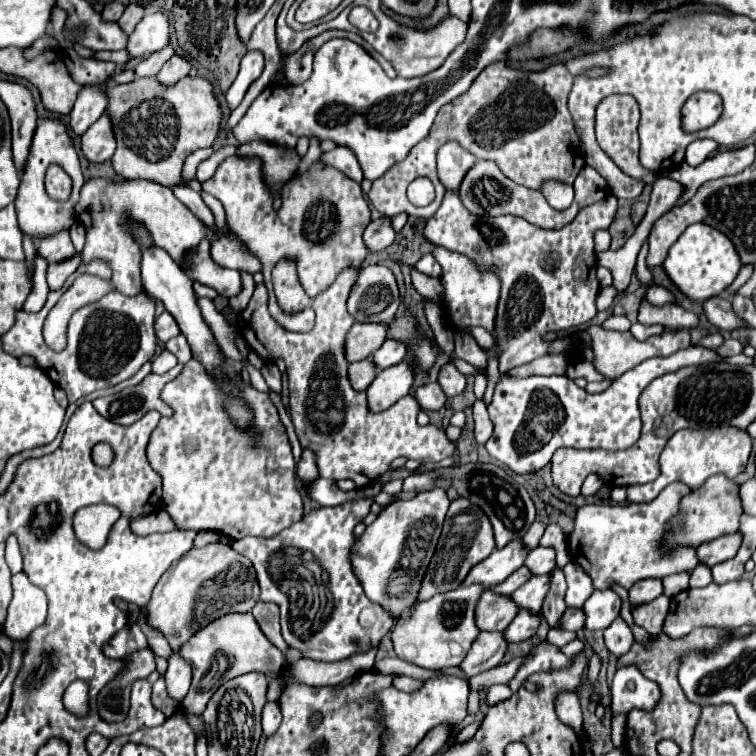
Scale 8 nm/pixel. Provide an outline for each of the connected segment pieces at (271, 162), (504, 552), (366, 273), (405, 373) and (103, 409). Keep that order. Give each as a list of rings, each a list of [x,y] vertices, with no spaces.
[[[260,140],[248,142],[238,146],[236,156],[242,158],[258,158],[262,162],[262,176],[264,176],[264,184],[270,188],[272,196],[274,196],[274,206],[278,204],[280,208],[280,188],[294,176],[300,158],[296,152],[288,152],[288,156],[284,156],[284,152],[280,152],[280,148],[272,148],[272,144],[260,144]]]
[[[514,540],[512,544],[508,544],[508,548],[494,550],[486,560],[476,564],[468,572],[468,576],[462,582],[462,586],[482,584],[486,588],[492,588],[492,586],[500,584],[504,578],[508,578],[516,568],[520,568],[524,564],[526,556],[528,554],[526,554],[522,542]]]
[[[382,266],[362,268],[348,296],[348,314],[356,322],[388,322],[400,306],[394,274]]]
[[[404,362],[380,372],[374,378],[374,382],[366,388],[370,412],[382,412],[402,396],[410,394],[412,382],[414,382],[414,372]]]
[[[182,364],[174,366],[166,374],[150,374],[138,386],[124,388],[118,394],[104,396],[94,400],[94,408],[106,418],[116,424],[134,424],[146,412],[158,410],[162,416],[170,416],[172,408],[160,398],[164,384],[172,382],[182,370]]]

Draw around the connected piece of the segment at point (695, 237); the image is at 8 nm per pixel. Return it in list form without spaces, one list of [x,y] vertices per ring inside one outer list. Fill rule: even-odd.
[[[704,222],[688,226],[688,230],[672,244],[662,264],[674,286],[694,302],[706,302],[712,296],[720,296],[724,288],[728,288],[728,284],[732,284],[736,278],[740,266],[742,264],[732,242],[722,232],[706,226]]]

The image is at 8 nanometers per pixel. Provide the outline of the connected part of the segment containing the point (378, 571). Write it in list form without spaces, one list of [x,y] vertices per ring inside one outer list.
[[[444,488],[420,492],[410,500],[398,500],[386,506],[378,518],[356,538],[350,550],[350,562],[366,596],[380,604],[394,620],[398,620],[416,602],[420,584],[434,556],[442,522],[448,512],[448,496]]]

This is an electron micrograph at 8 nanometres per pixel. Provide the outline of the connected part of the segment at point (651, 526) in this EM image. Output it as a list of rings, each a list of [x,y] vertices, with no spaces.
[[[673,482],[652,502],[580,506],[574,516],[574,530],[568,536],[568,552],[572,562],[582,566],[592,578],[594,590],[608,590],[614,584],[630,590],[638,580],[664,578],[696,568],[696,550],[678,548],[668,554],[658,550],[666,520],[678,512],[680,498],[690,492],[691,489],[685,484]]]

